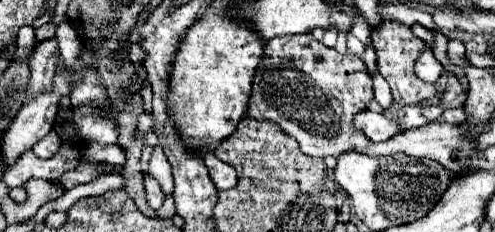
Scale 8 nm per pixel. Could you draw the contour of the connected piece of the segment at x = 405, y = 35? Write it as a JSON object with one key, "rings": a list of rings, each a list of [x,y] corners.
{"rings":[[[394,19],[380,23],[378,27],[372,29],[372,47],[376,49],[376,55],[378,55],[378,71],[388,81],[396,103],[416,105],[434,95],[434,85],[418,79],[414,73],[414,65],[424,51],[424,43],[410,31],[408,25],[394,21]]]}

